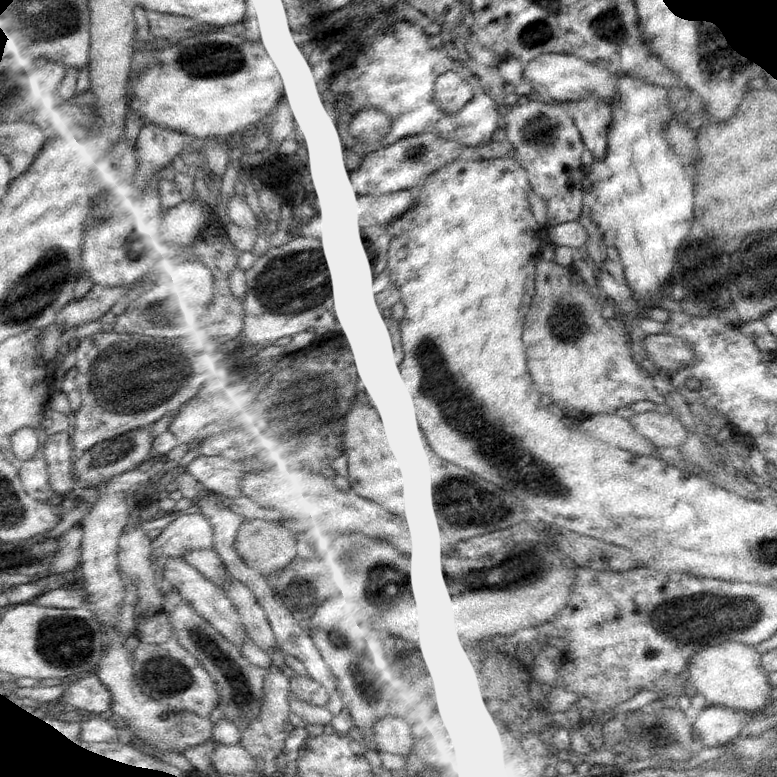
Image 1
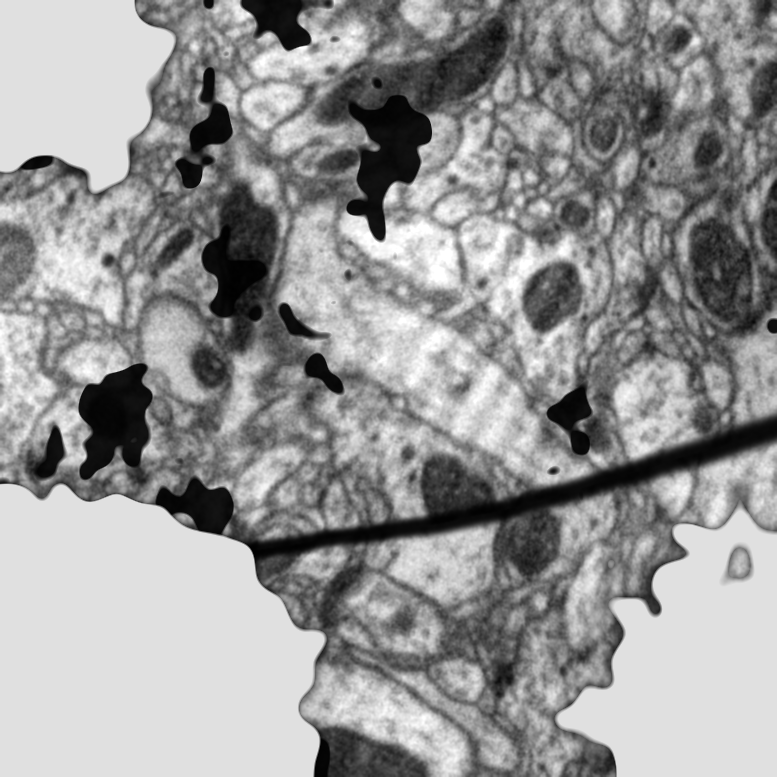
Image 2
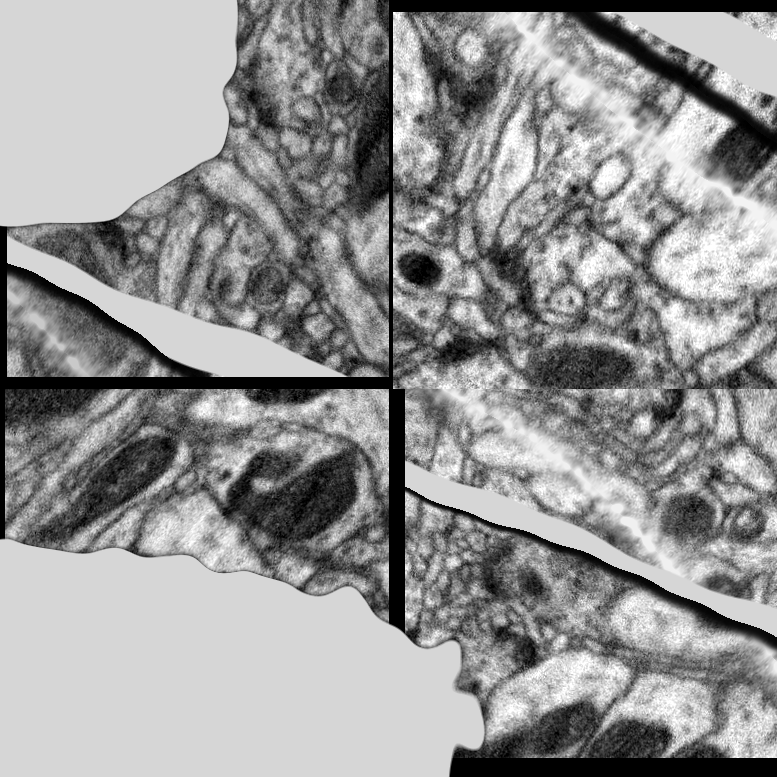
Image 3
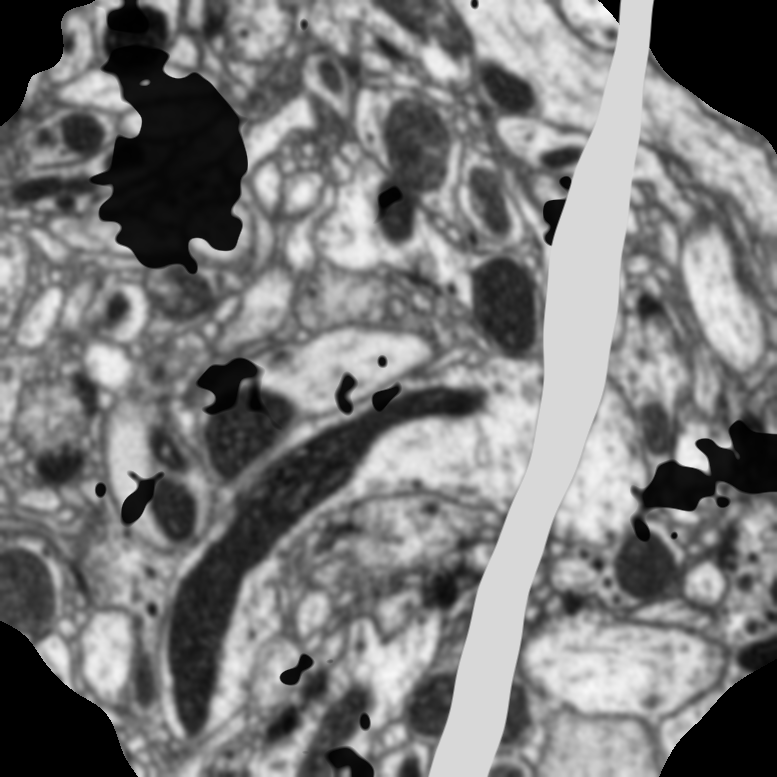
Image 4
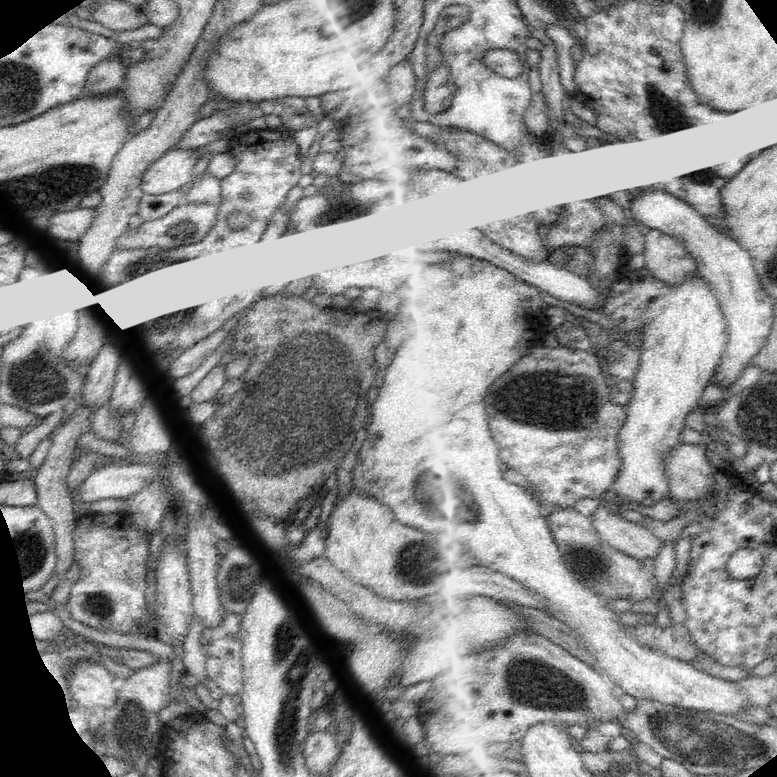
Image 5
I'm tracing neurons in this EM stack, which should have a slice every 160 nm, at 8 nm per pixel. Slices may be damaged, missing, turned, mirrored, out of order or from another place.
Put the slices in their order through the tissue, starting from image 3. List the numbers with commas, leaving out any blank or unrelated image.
3, 5, 1, 4, 2

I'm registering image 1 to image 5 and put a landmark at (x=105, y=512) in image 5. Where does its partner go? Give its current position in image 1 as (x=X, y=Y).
(x=132, y=594)

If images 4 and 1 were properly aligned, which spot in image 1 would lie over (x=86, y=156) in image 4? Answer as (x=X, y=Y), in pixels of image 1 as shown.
(x=197, y=675)

